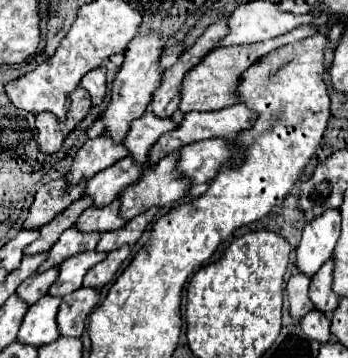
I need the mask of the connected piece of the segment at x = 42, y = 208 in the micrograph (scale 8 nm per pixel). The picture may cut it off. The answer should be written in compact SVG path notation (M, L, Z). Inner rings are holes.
M61 178L61 180L51 180L43 188L39 188L39 192L35 194L35 200L29 208L29 216L23 224L23 228L37 230L37 228L45 226L47 222L51 222L71 202L75 202L83 196L81 190L85 190L85 182L87 180L71 184L67 178Z

